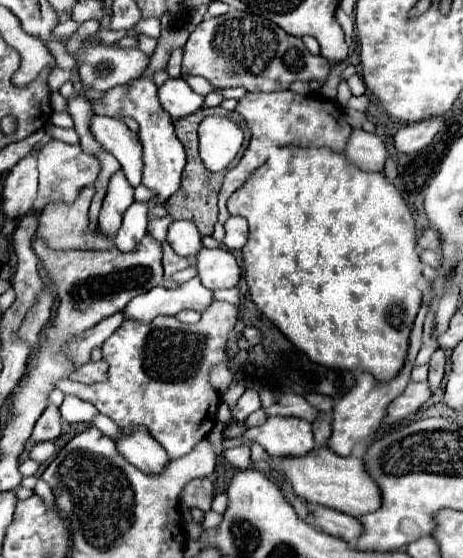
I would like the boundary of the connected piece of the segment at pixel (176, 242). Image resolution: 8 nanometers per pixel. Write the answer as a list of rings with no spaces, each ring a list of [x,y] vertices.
[[[173,221],[167,231],[167,243],[173,247],[173,251],[181,257],[195,257],[203,245],[201,245],[201,235],[195,229],[193,221]]]

